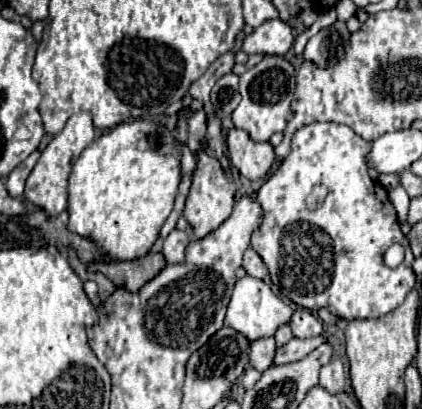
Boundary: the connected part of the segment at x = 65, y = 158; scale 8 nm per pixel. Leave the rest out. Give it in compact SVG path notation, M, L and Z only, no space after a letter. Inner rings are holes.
M78 112L78 114L70 116L66 126L62 128L60 136L52 138L52 142L44 148L38 164L30 172L30 176L26 180L26 190L24 190L26 200L36 204L38 208L42 208L50 218L56 218L60 212L64 212L66 210L66 202L68 202L68 192L66 192L68 190L68 174L72 170L72 164L80 156L80 152L86 146L90 146L92 140L94 140L92 116L88 112Z

